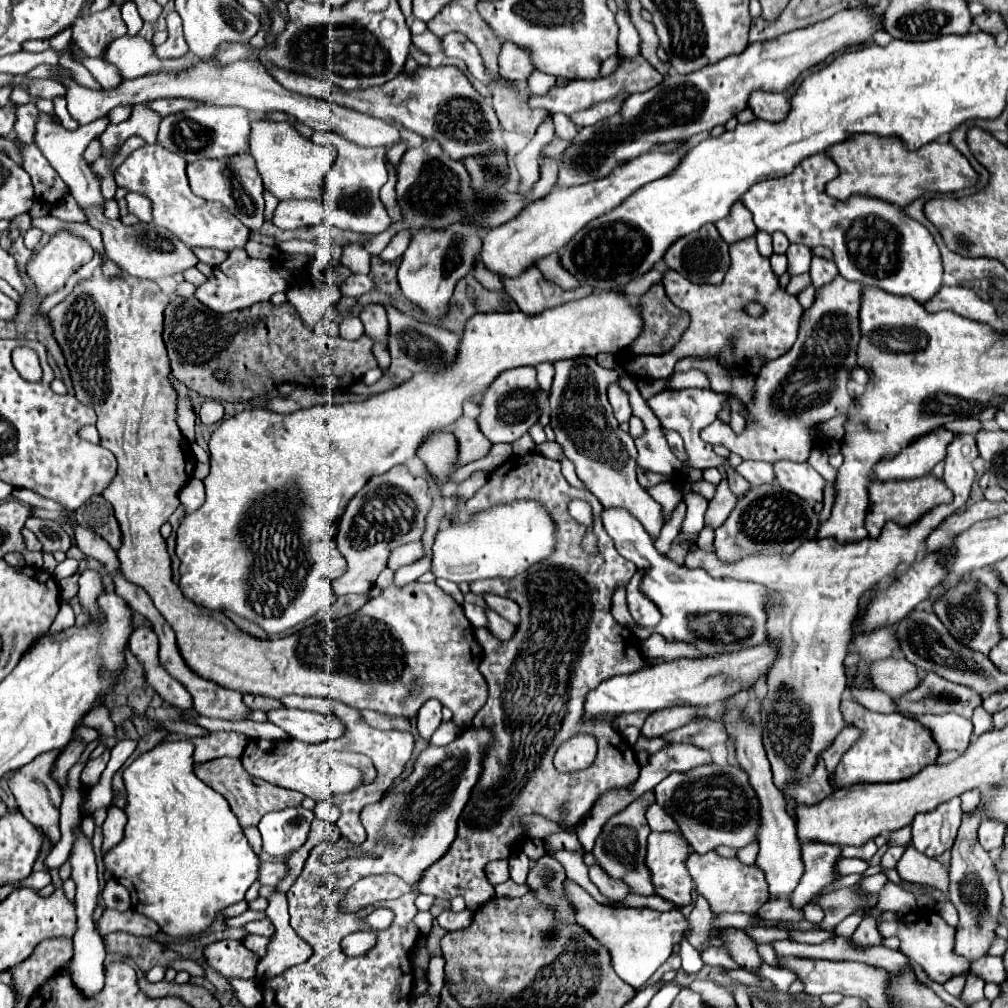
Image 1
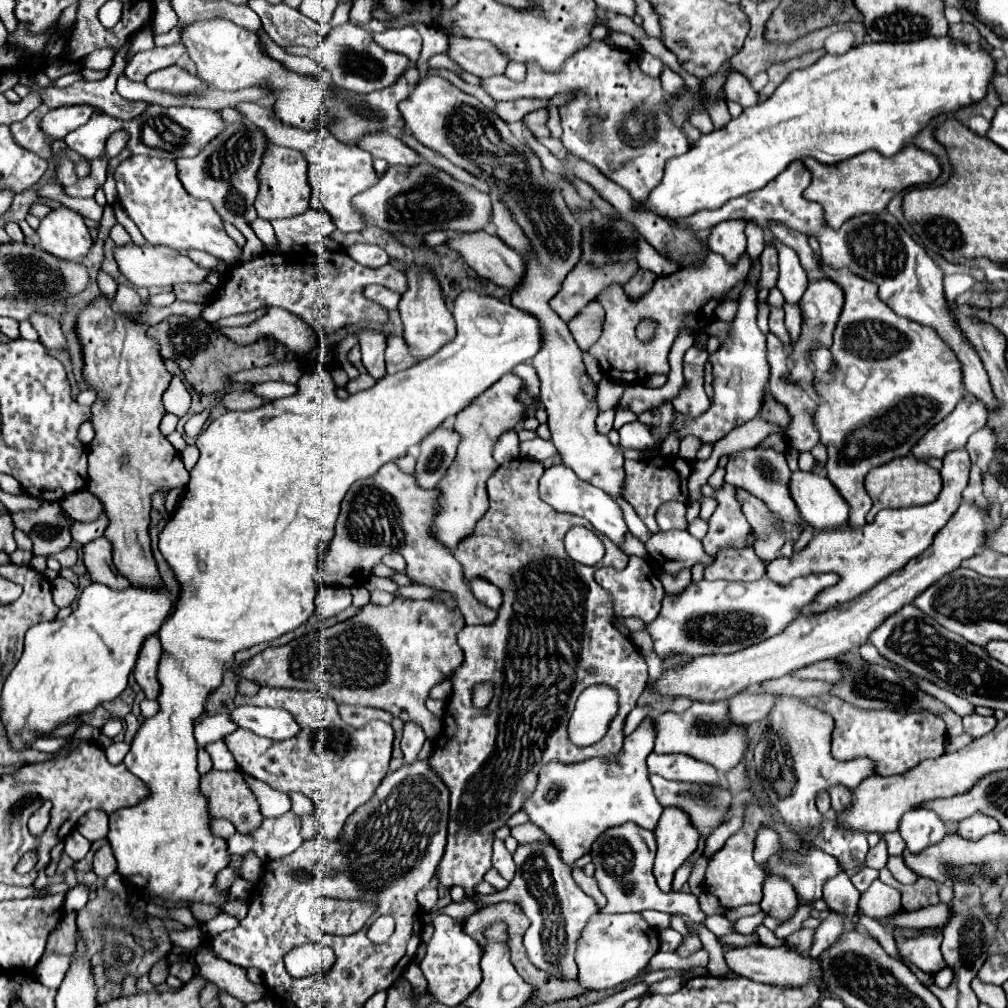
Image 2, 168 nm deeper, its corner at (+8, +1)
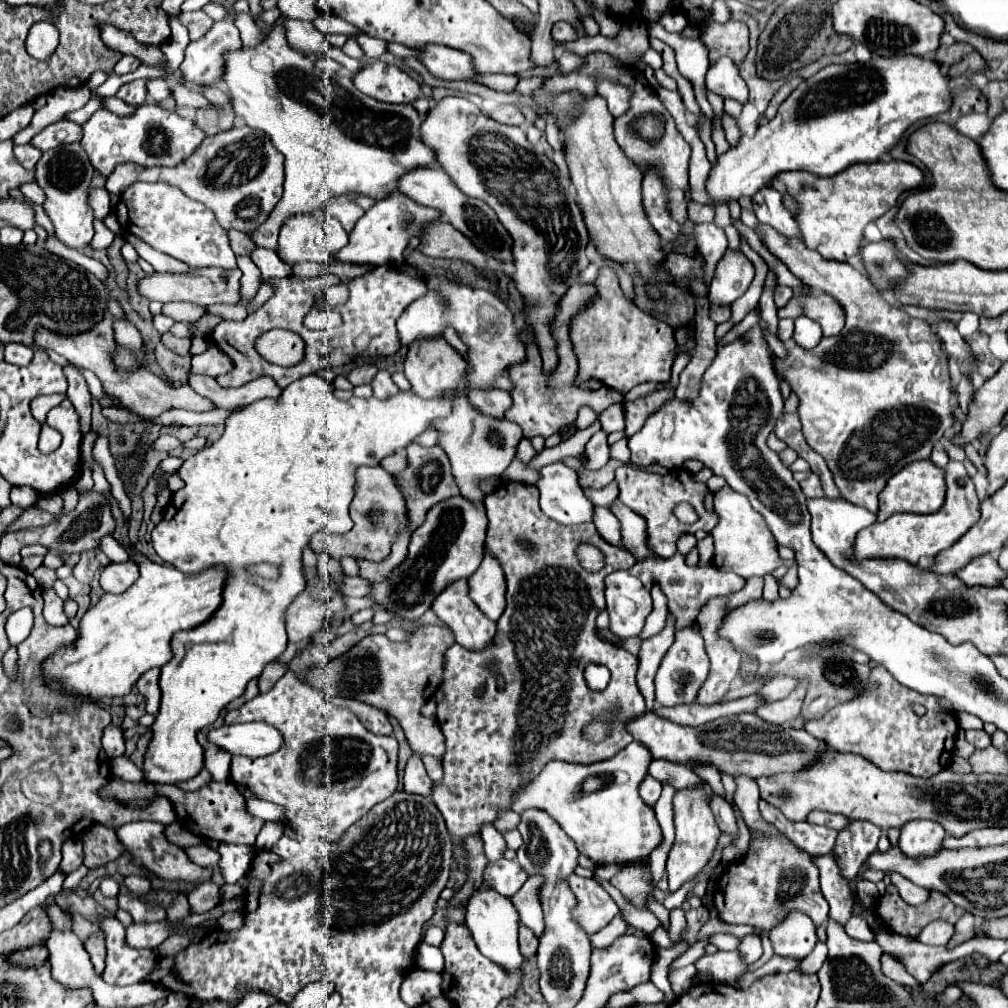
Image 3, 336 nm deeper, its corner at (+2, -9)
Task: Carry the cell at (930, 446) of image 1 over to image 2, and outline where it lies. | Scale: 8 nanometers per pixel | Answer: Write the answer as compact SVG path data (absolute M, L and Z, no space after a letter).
M970 393L964 395L962 403L938 425L934 425L912 449L912 455L918 459L930 459L930 457L944 457L948 451L962 449L972 433L982 429L988 421L988 409L976 401L976 397L970 397Z

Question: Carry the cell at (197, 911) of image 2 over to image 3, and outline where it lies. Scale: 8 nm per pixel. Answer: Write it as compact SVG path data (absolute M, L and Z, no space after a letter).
M178 895L178 897L174 899L174 903L168 907L168 919L170 919L170 921L182 921L182 919L186 919L190 913L192 913L192 911L190 911L190 905L188 905L186 895Z

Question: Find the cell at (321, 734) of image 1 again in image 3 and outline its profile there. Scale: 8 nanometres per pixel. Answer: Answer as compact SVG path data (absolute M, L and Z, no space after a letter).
M250 721L240 725L222 725L208 733L208 739L232 755L264 757L282 747L282 733L264 721Z

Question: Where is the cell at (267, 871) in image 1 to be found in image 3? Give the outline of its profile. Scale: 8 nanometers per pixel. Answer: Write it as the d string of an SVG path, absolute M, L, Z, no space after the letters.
M214 881L200 883L188 895L188 901L190 901L192 913L206 913L220 903L220 885L216 885Z

